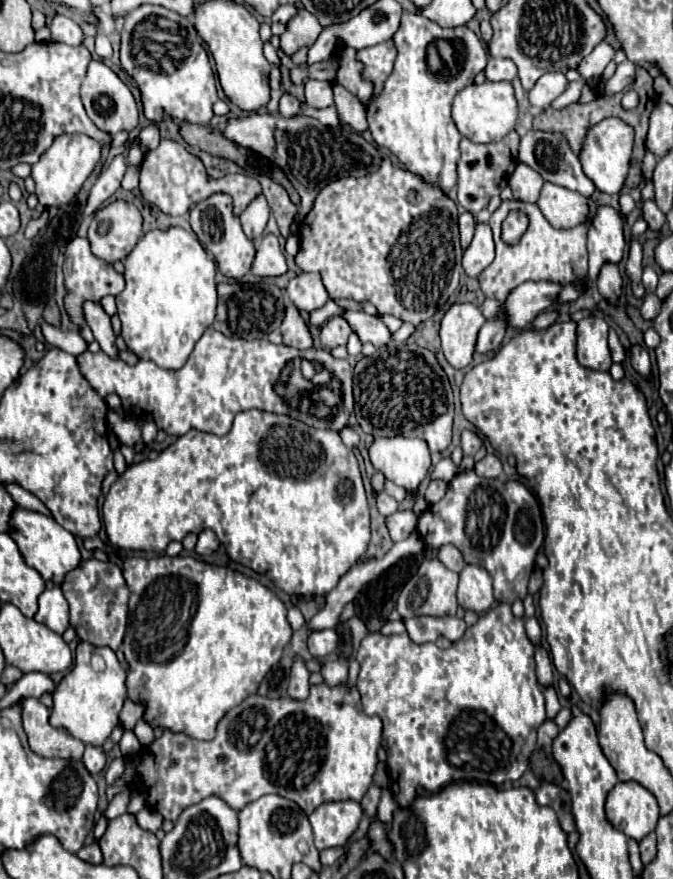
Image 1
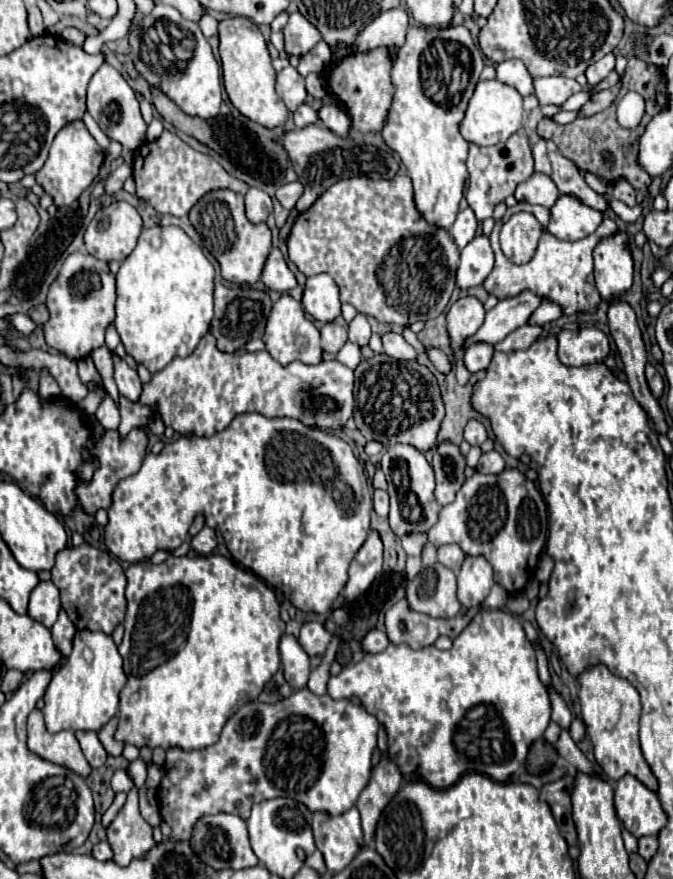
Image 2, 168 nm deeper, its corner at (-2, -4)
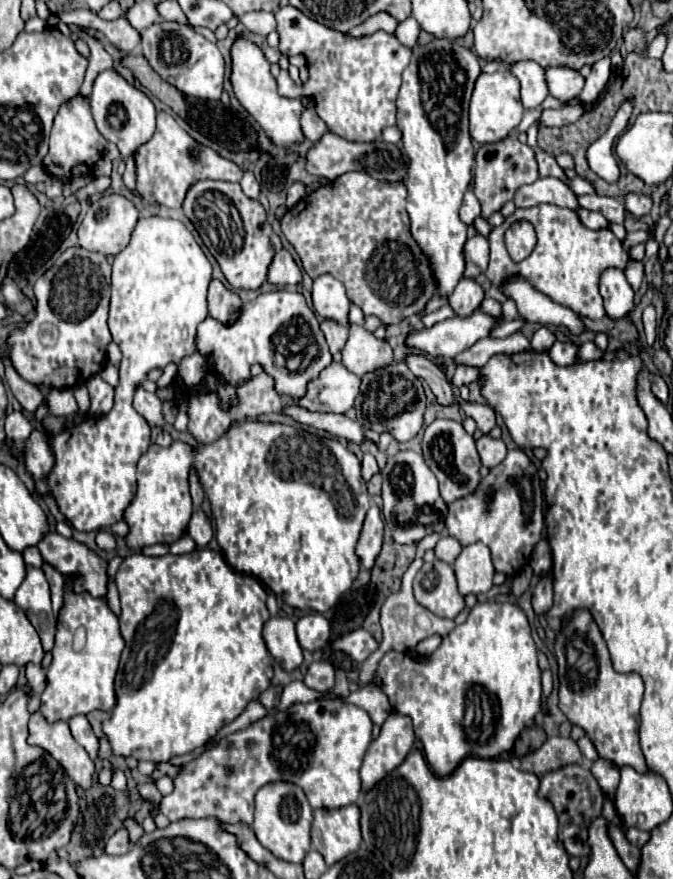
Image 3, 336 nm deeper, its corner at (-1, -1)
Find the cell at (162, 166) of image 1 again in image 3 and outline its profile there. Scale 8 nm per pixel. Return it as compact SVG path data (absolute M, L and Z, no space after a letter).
M159 112L157 114L157 132L155 136L143 144L135 152L135 164L137 164L137 192L143 200L163 204L169 208L181 208L183 198L187 194L187 188L195 184L197 180L227 180L227 182L239 182L243 176L243 170L219 156L209 146L203 146L195 142L177 122L171 114Z

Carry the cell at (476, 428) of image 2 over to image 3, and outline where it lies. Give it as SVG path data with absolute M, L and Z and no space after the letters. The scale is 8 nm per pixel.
M457 398L457 402L467 412L467 416L471 416L477 422L477 428L483 434L487 434L495 426L495 410L489 404L473 404L473 402L465 402L461 398Z

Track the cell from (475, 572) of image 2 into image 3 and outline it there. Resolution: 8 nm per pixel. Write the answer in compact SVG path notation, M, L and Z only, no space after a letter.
M481 542L469 544L461 550L459 558L453 564L459 592L467 594L487 594L493 586L493 562L491 552Z

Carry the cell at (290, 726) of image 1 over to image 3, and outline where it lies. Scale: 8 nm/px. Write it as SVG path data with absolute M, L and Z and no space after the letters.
M315 700L307 704L295 704L285 712L271 712L263 720L251 724L247 730L229 734L217 748L203 752L199 758L185 764L183 772L173 780L175 790L163 796L159 810L171 820L181 818L209 818L215 816L225 824L251 824L253 822L253 798L267 782L293 782L303 788L313 808L343 808L355 804L361 792L359 768L367 746L371 744L373 722L365 710L345 700Z

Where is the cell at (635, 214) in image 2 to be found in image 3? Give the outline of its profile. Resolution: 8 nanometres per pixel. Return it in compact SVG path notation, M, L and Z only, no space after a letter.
M578 176L571 180L570 187L576 195L591 194L594 191L593 186L590 182L583 180Z

